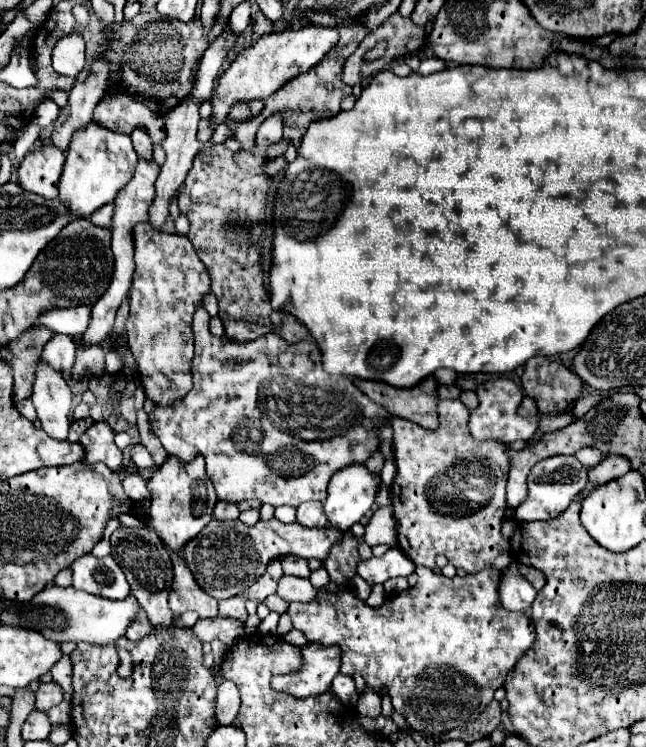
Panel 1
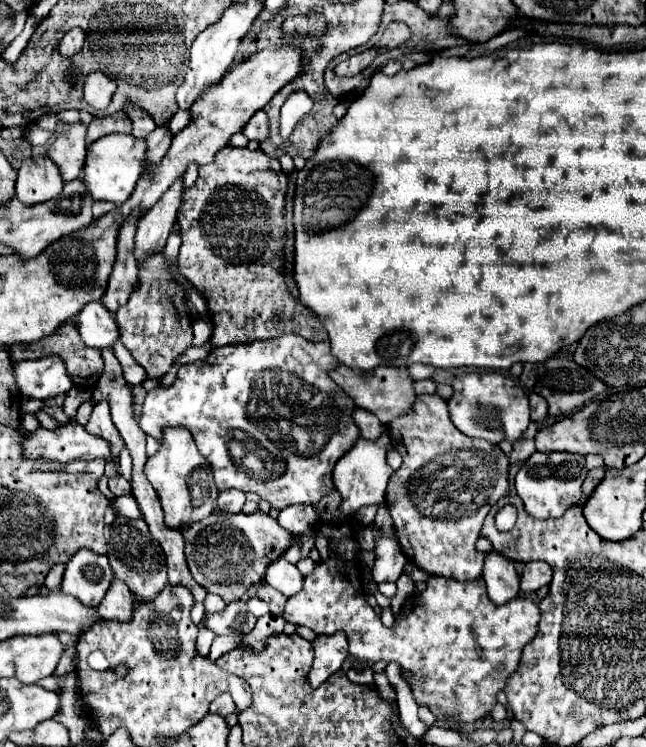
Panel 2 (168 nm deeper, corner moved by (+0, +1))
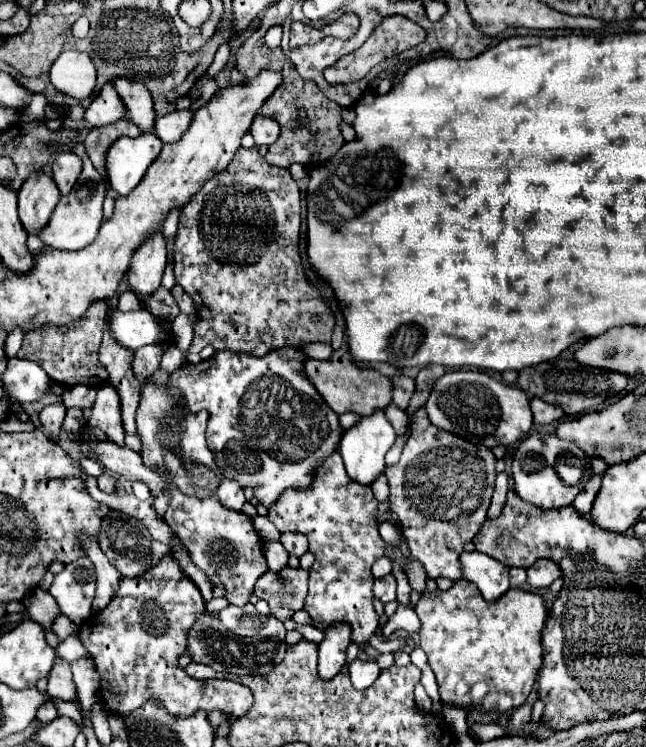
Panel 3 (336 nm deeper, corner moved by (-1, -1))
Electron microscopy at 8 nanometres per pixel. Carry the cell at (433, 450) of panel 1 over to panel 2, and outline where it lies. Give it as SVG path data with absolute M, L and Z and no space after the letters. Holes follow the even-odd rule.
M417 395L411 413L405 413L403 417L397 417L389 423L389 435L391 445L403 455L403 465L391 475L385 501L405 557L431 575L441 575L455 581L477 579L483 571L485 557L475 551L475 541L479 539L481 525L491 505L507 495L507 455L501 449L493 449L489 441L483 441L481 445L481 439L463 435L451 423L447 403L439 395Z

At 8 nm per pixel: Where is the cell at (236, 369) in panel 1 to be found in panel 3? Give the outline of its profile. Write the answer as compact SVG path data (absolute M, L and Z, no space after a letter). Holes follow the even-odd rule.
M280 347L264 357L216 351L198 365L188 363L176 369L168 387L180 391L190 413L200 409L210 413L206 441L224 471L222 475L254 489L258 503L268 509L286 489L312 487L316 469L338 449L344 433L338 415L310 379L304 377L304 361L298 347Z

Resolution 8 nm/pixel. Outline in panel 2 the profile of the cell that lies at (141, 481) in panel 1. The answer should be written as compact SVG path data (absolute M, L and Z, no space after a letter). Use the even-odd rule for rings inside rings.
M119 475L109 477L109 489L113 495L131 495L131 485Z

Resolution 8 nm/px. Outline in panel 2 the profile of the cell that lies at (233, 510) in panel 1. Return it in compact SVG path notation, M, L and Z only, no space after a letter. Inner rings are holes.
M225 489L223 493L219 493L217 499L217 507L223 509L225 513L239 513L243 509L245 503L245 493L239 489Z

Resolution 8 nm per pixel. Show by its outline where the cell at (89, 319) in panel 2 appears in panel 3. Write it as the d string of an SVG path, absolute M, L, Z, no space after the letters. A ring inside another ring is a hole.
M118 309L108 313L108 333L118 345L132 351L156 343L160 335L170 335L166 323L154 317L150 311L122 313Z

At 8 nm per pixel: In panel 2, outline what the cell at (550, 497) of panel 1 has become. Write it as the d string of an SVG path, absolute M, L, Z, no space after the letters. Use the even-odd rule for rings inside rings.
M535 451L519 469L515 475L515 489L521 497L527 513L535 519L549 519L549 517L561 517L569 507L577 505L583 499L581 483L587 475L585 457L565 451L551 451L551 453L539 453Z

